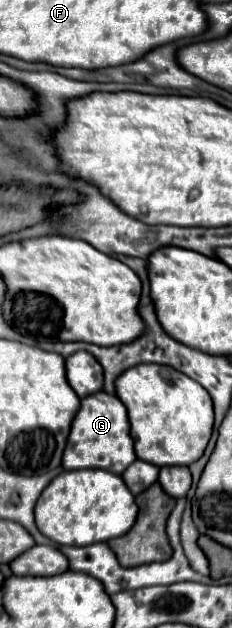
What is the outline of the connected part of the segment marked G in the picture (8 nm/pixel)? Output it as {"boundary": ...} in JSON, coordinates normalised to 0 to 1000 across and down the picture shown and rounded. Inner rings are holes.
{"boundary":[[[422,623],[353,635],[345,654],[319,664],[310,686],[293,696],[293,709],[276,715],[267,744],[310,747],[457,747],[500,756],[526,756],[552,740],[586,734],[578,702],[560,693],[560,670],[543,661],[534,642],[500,629],[466,629]]]}

